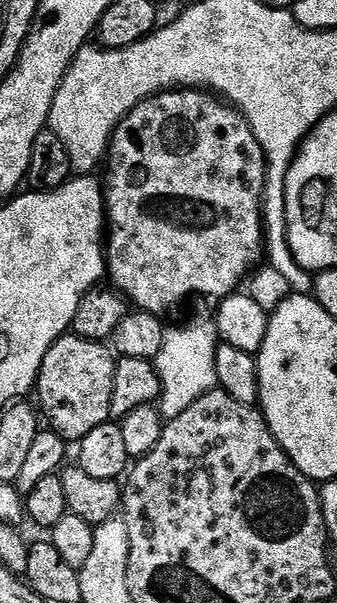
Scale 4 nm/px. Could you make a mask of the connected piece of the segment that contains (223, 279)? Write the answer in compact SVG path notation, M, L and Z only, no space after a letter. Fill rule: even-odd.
M178 88L148 96L113 131L104 172L107 276L134 309L164 317L188 296L206 296L220 302L246 283L256 260L262 259L265 222L261 199L266 181L263 146L259 146L245 115L216 95Z

